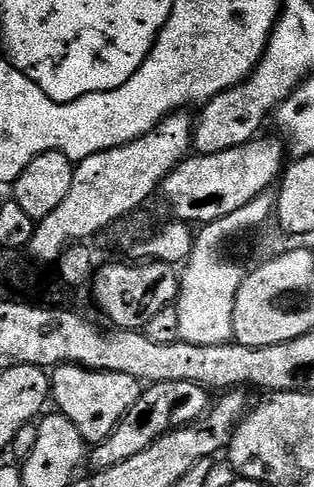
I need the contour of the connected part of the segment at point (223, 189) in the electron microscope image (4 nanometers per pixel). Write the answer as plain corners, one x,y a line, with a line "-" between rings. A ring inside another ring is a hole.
257,137
251,139
246,145
238,145
234,149
226,149
222,153
210,153
209,155
193,154
191,157
182,160
182,162
180,162
179,165
177,165
176,168
166,176
162,184
162,196
164,195
165,201
168,202
169,209
172,210
174,214
176,214
173,216
175,216
179,222
189,225
203,225
206,223
213,223
222,217
230,217
230,213
238,213
238,209
242,209
242,205
250,205
250,201
254,201
259,195
265,194
265,192
269,190
268,186
270,186
272,182
273,186
273,184
275,184
277,180
281,178
282,172
286,167
286,160
284,161
284,151
286,155
286,147
279,138
276,138
277,140
264,138
265,137

